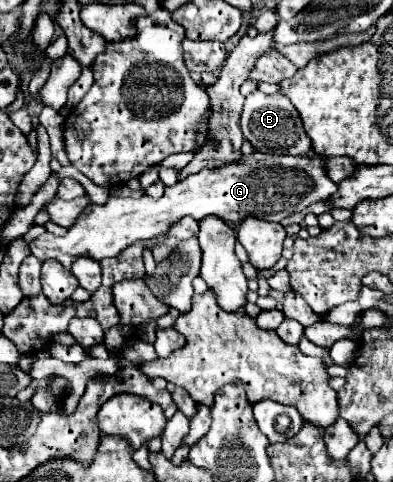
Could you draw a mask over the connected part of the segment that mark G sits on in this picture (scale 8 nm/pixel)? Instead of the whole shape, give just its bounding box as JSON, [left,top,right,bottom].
[29,152,337,268]

